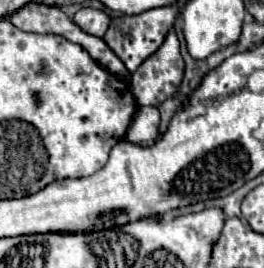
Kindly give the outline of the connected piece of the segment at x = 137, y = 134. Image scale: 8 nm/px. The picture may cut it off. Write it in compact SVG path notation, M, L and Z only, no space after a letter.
M139 107L139 113L135 113L135 121L131 121L131 129L127 129L125 139L135 141L139 145L151 145L157 139L157 125L159 125L157 107L151 109Z

